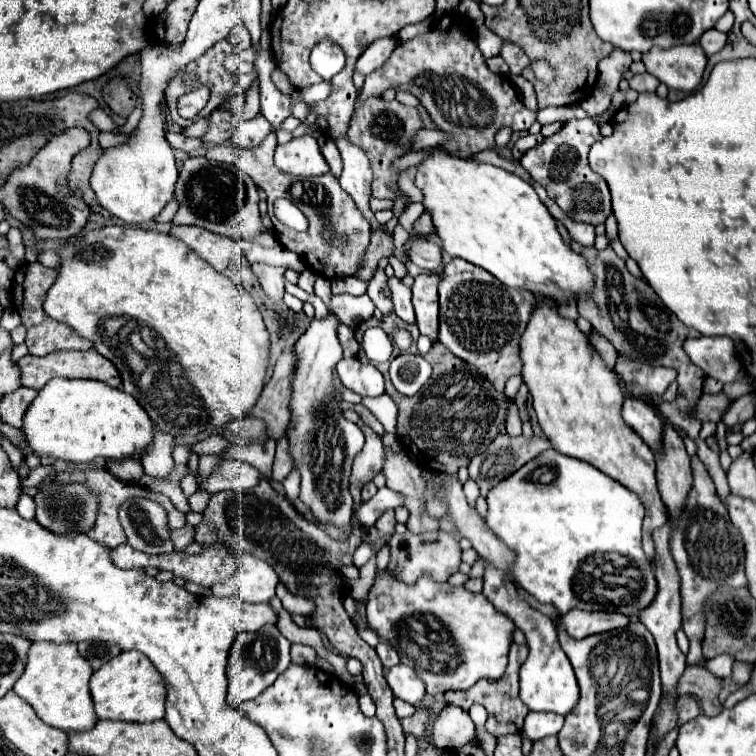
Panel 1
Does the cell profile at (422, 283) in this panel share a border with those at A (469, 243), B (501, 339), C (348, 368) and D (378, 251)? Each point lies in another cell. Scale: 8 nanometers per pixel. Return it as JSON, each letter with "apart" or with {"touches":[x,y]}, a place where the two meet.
{"A":"apart","B":{"touches":[438,306]},"C":"apart","D":"apart"}

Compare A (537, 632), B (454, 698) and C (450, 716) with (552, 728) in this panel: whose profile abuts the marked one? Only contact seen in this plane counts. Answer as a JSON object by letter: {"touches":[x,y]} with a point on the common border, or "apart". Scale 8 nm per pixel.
{"A":{"touches":[547,711]},"B":{"touches":[523,721]},"C":"apart"}

